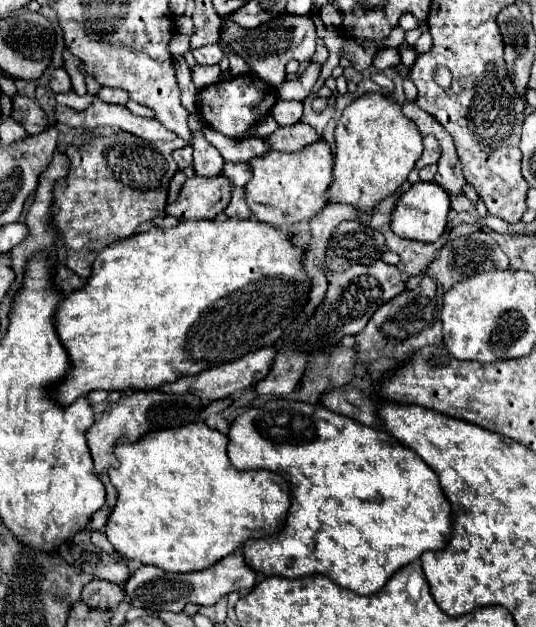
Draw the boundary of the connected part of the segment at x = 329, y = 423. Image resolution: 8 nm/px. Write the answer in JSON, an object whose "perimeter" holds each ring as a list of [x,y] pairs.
{"perimeter":[[[269,400],[263,406],[253,406],[247,408],[243,414],[239,414],[231,428],[229,428],[229,444],[227,444],[227,456],[231,460],[231,464],[239,470],[271,470],[271,472],[279,472],[289,481],[291,489],[291,508],[287,512],[285,518],[285,526],[279,534],[275,536],[265,536],[265,538],[257,538],[257,540],[247,540],[243,542],[243,546],[239,548],[247,566],[253,568],[257,574],[263,576],[283,576],[283,578],[301,578],[301,576],[313,576],[313,574],[325,574],[329,576],[335,584],[339,584],[341,588],[347,588],[351,592],[357,594],[373,594],[377,590],[381,590],[385,586],[385,582],[405,564],[417,560],[423,552],[427,550],[441,550],[447,546],[449,536],[451,536],[451,504],[447,502],[439,478],[437,474],[413,452],[407,450],[405,446],[401,446],[399,442],[395,442],[391,436],[387,436],[381,430],[363,426],[347,416],[335,414],[323,406],[315,406],[315,404],[305,404],[305,402],[295,402],[295,400]]]}

